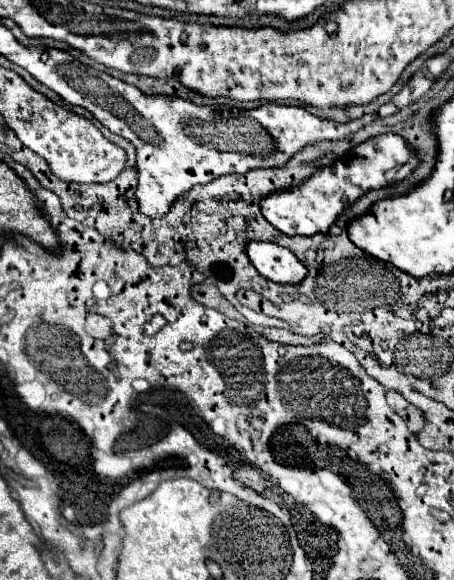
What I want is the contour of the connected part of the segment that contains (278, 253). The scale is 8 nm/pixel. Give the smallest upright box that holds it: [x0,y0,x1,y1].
[245,242,307,284]

